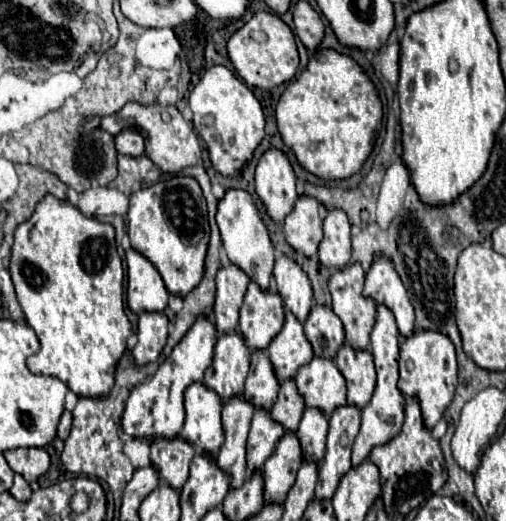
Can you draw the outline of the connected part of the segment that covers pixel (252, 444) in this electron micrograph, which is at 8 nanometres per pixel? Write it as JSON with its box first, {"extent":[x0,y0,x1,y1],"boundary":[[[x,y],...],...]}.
{"extent":[247,408,285,468],"boundary":[[[259,408],[251,422],[251,432],[247,440],[247,468],[259,468],[273,454],[277,440],[283,436],[285,428],[271,418],[265,408]]]}

